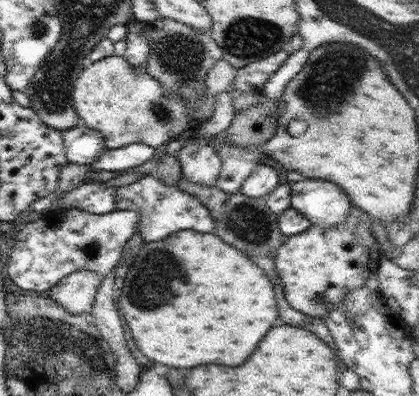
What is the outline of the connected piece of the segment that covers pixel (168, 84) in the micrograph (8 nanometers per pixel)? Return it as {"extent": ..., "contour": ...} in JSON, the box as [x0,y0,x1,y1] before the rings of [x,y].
{"extent":[143,19,222,107],"contour":[[[157,19],[155,22],[143,22],[143,33],[149,41],[146,72],[161,83],[165,94],[181,99],[187,107],[191,102],[185,93],[185,81],[205,81],[213,65],[222,58],[221,48],[213,41],[210,32],[195,30],[175,19]]]}

